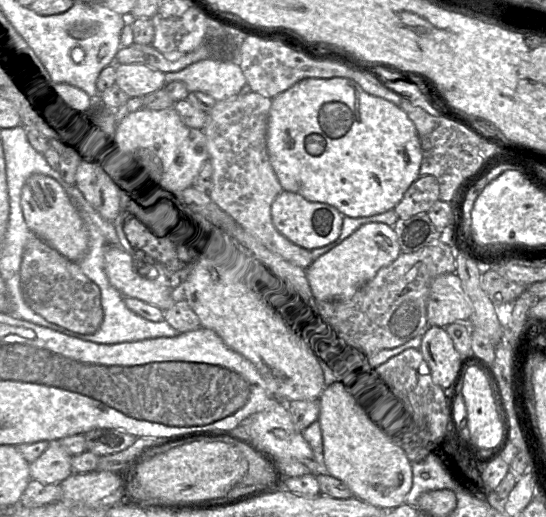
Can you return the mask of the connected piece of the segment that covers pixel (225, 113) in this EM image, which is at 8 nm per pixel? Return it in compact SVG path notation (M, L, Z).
M251 91L244 96L235 95L216 101L207 113L202 130L207 140L208 161L213 166L209 197L253 246L279 261L306 270L315 261L313 257L329 251L333 242L307 250L288 241L272 223L271 205L283 189L271 166L267 150L271 104L272 99Z

